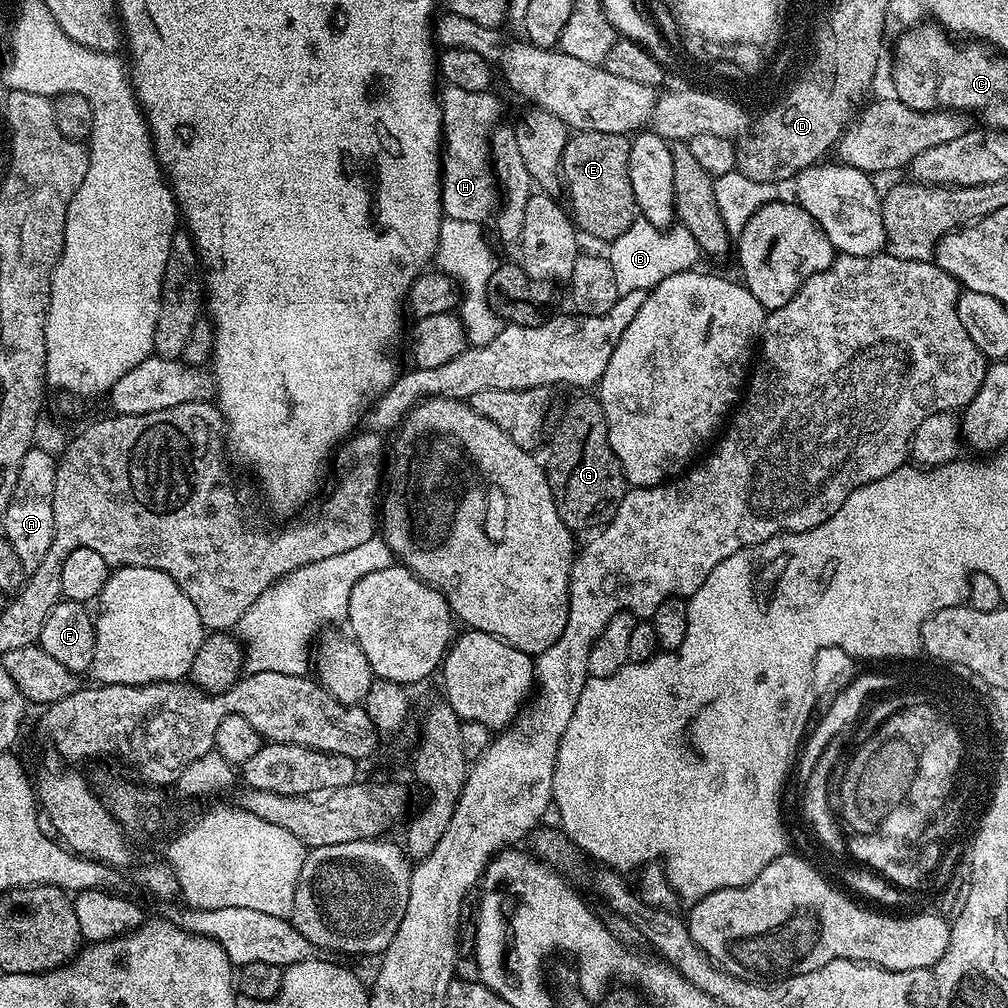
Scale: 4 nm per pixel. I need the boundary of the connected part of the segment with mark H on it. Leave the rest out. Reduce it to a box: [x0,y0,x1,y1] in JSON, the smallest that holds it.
[439,86,501,225]

